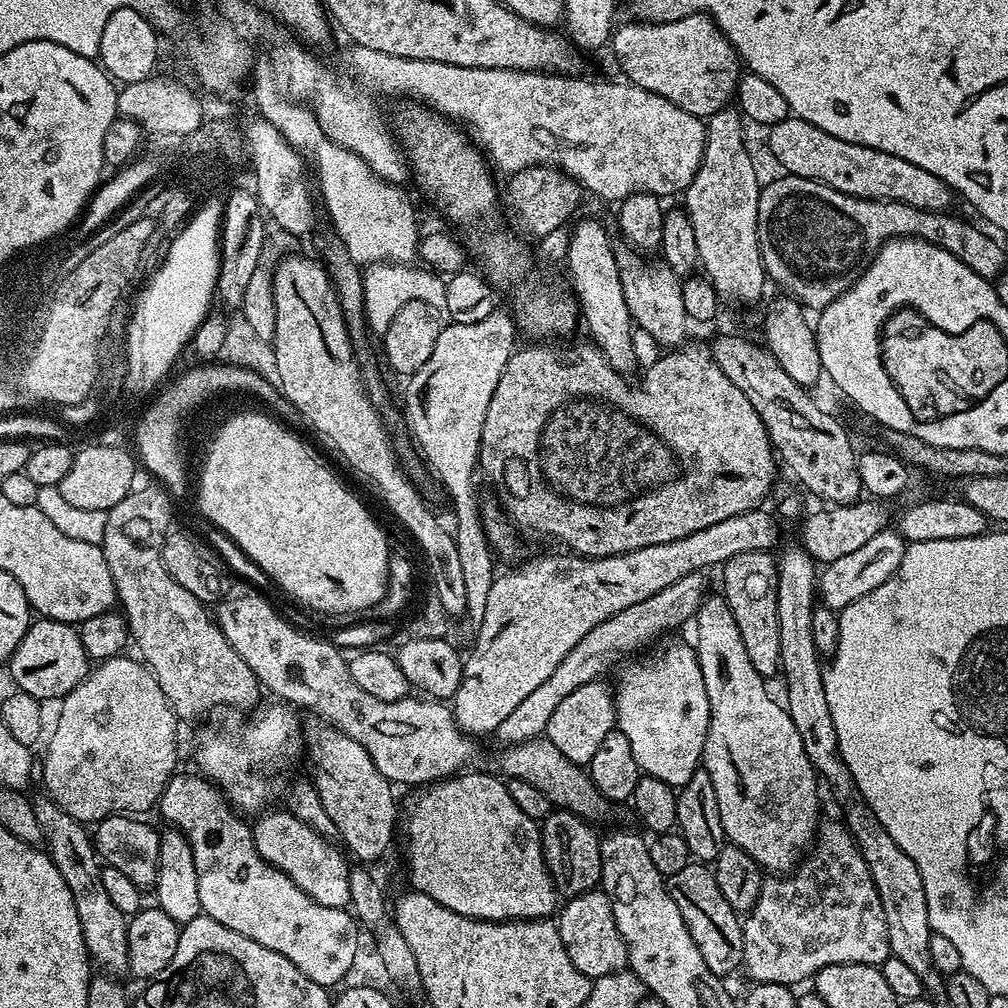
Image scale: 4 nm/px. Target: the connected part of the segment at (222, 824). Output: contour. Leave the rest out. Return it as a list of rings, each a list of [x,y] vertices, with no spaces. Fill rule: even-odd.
[[[193,774],[193,776],[180,775],[173,775],[172,779],[164,787],[164,793],[161,794],[158,801],[158,812],[164,815],[165,821],[163,823],[178,829],[190,842],[190,850],[194,850],[194,867],[198,869],[198,898],[200,899],[201,913],[214,918],[214,922],[222,922],[222,926],[230,926],[230,930],[238,930],[238,934],[246,934],[246,938],[258,942],[258,946],[266,946],[266,950],[274,950],[286,958],[290,958],[290,962],[294,962],[294,966],[298,966],[298,970],[302,970],[302,974],[306,974],[306,978],[310,978],[310,982],[318,982],[323,988],[331,989],[333,987],[332,984],[338,983],[356,964],[356,951],[360,948],[361,929],[358,927],[355,915],[348,908],[331,908],[330,906],[322,906],[318,902],[314,902],[314,898],[310,898],[292,879],[286,874],[282,874],[282,870],[271,868],[260,857],[258,850],[254,846],[254,838],[252,837],[249,821],[244,821],[247,819],[239,811],[233,809],[232,805],[228,803],[228,797],[211,780],[199,774]]]

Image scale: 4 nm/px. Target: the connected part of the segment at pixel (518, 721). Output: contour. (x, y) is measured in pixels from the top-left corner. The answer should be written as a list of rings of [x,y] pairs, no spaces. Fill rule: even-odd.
[[[703,571],[691,572],[686,574],[686,578],[678,578],[674,586],[666,586],[666,590],[658,590],[646,602],[634,602],[634,606],[626,606],[618,614],[606,618],[606,622],[598,622],[562,662],[554,669],[554,674],[542,682],[522,703],[497,726],[494,733],[495,739],[501,740],[501,745],[511,746],[521,744],[527,740],[535,740],[543,737],[548,731],[550,714],[558,710],[558,702],[566,698],[566,694],[574,694],[578,686],[586,686],[599,681],[600,676],[611,664],[619,662],[622,656],[628,656],[631,652],[636,652],[639,648],[647,646],[651,640],[659,638],[663,632],[668,632],[671,628],[676,628],[679,624],[684,624],[693,619],[700,604],[703,602],[706,593],[709,591],[708,584],[704,581]],[[708,588],[708,589],[707,589]]]

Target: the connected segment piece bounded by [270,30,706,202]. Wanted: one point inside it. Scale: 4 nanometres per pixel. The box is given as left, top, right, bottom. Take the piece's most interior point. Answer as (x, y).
(615, 139)

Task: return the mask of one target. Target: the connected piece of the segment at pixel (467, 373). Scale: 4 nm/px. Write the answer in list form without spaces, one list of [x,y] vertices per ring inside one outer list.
[[[497,308],[480,322],[449,323],[442,328],[428,362],[407,381],[406,408],[412,430],[454,506],[456,528],[453,536],[466,587],[466,610],[459,624],[461,634],[468,640],[475,639],[481,630],[487,595],[496,577],[494,552],[483,517],[480,518],[473,476],[479,467],[486,412],[498,380],[516,350],[516,336],[515,317],[503,308]]]

